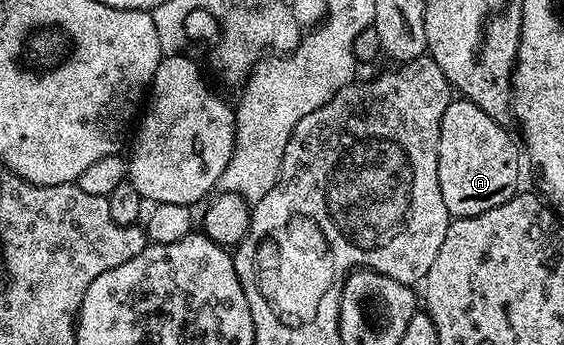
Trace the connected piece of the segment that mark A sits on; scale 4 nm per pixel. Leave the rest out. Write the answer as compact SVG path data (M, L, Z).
M465 99L451 100L450 106L444 111L444 119L440 119L440 139L438 140L438 182L440 183L440 195L444 195L444 207L448 207L451 218L471 217L472 215L480 215L484 211L492 211L492 207L500 207L508 199L512 199L514 194L519 192L518 185L518 153L520 157L520 149L510 138L511 130L505 125L496 123L484 111L480 111L480 107L476 107L476 103Z

